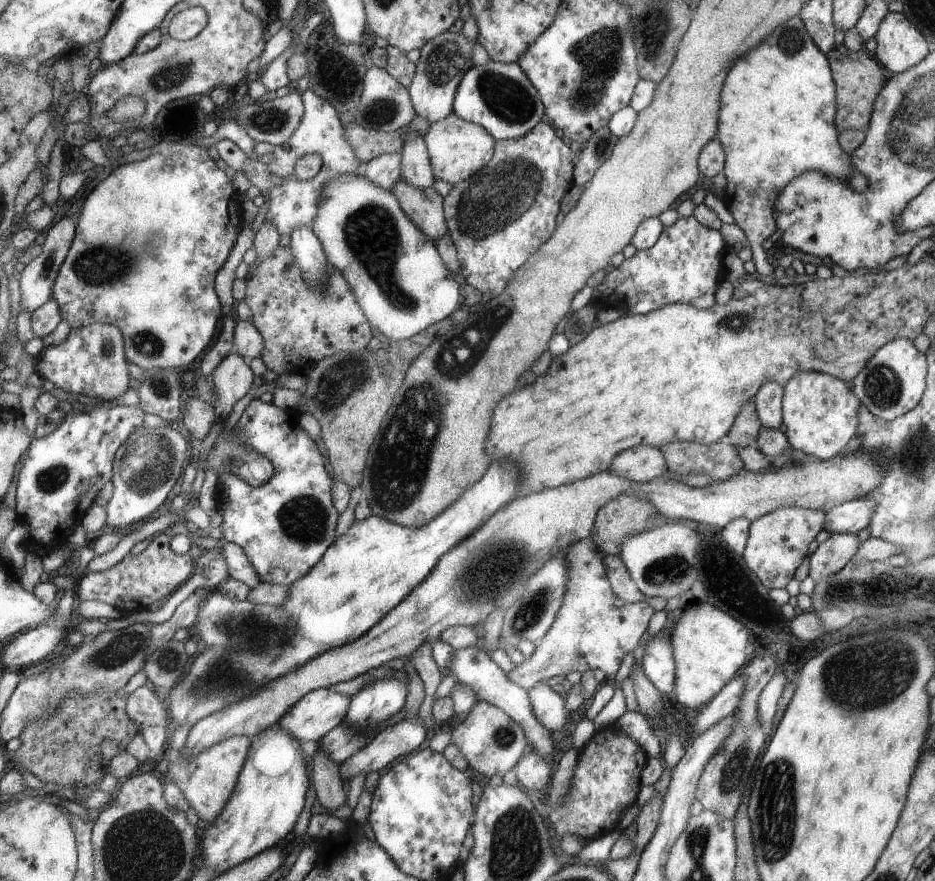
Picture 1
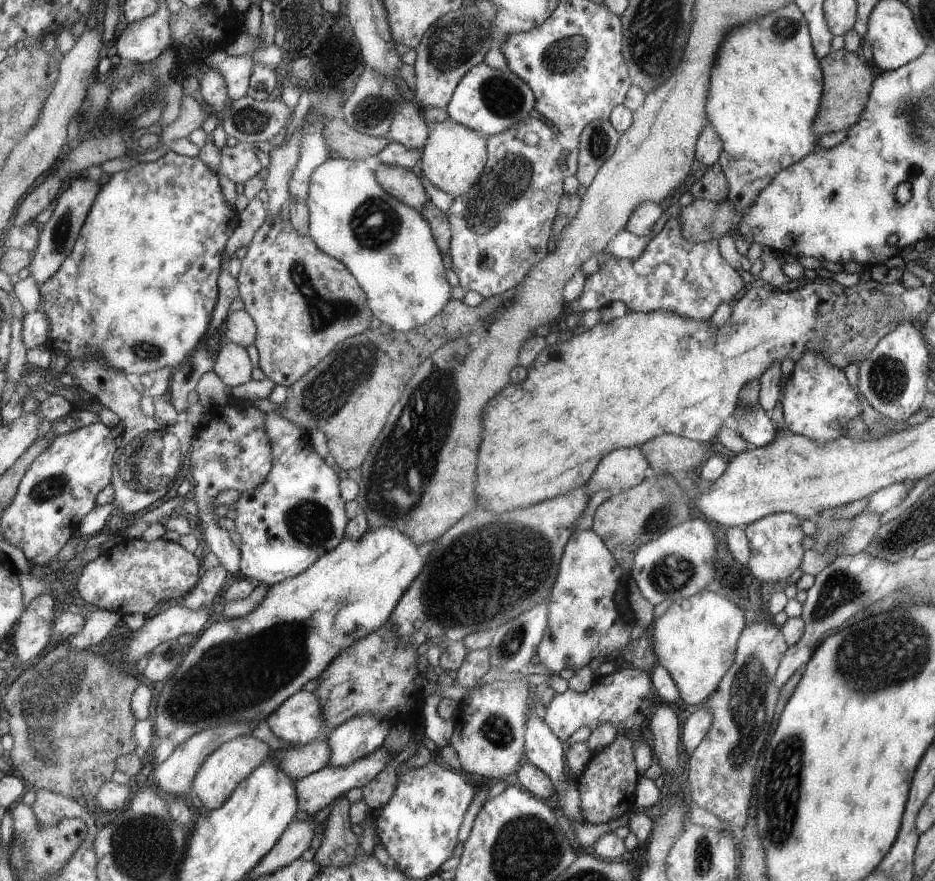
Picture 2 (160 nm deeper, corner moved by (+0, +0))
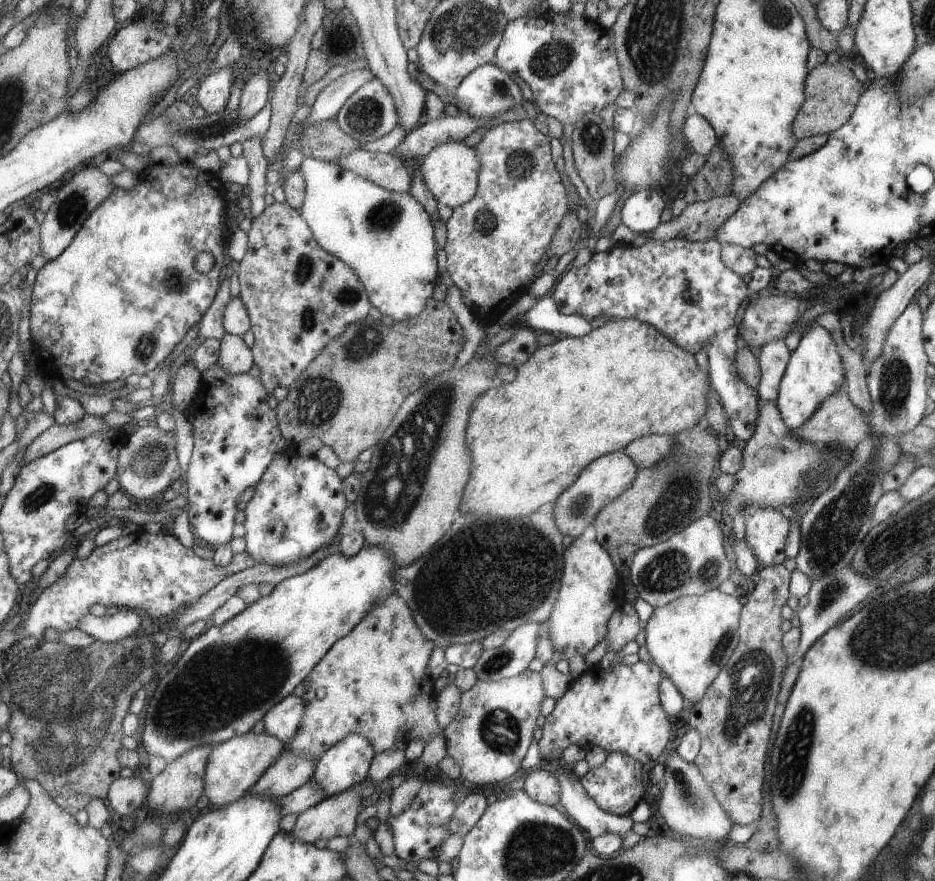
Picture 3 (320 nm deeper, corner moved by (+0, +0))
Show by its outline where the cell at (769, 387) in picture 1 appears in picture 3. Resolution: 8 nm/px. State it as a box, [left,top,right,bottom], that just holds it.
[756,339,792,402]

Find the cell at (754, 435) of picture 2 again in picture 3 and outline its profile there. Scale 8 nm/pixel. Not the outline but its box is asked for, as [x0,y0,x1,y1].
[549,238,759,442]

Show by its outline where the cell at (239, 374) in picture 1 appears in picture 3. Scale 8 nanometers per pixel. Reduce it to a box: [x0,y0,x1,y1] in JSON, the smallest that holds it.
[218,333,252,375]

